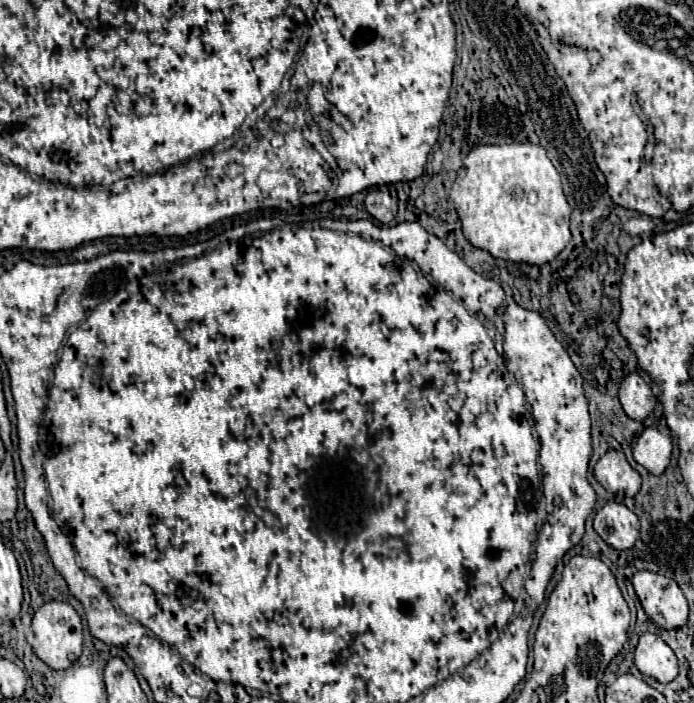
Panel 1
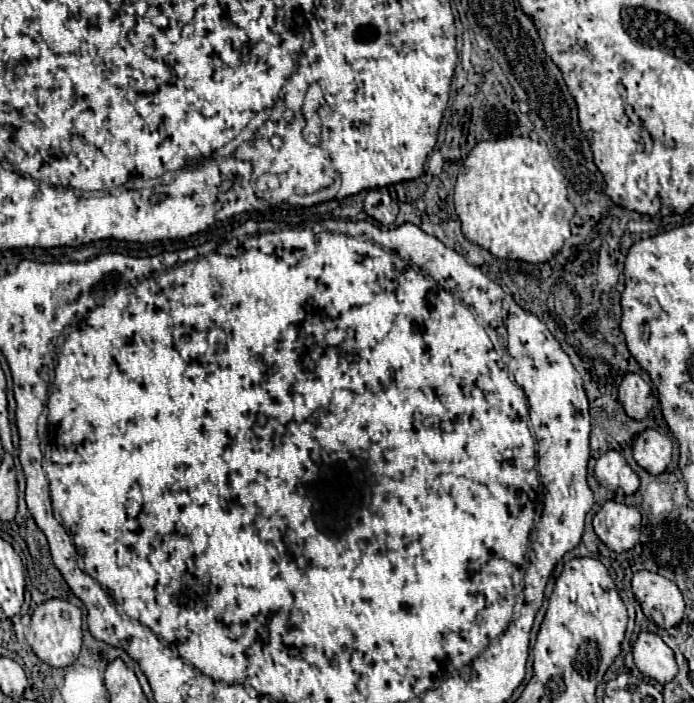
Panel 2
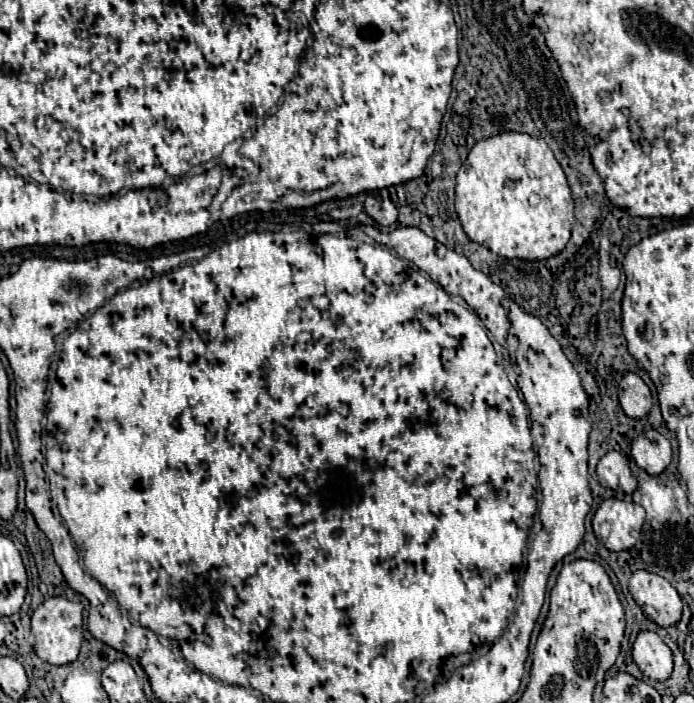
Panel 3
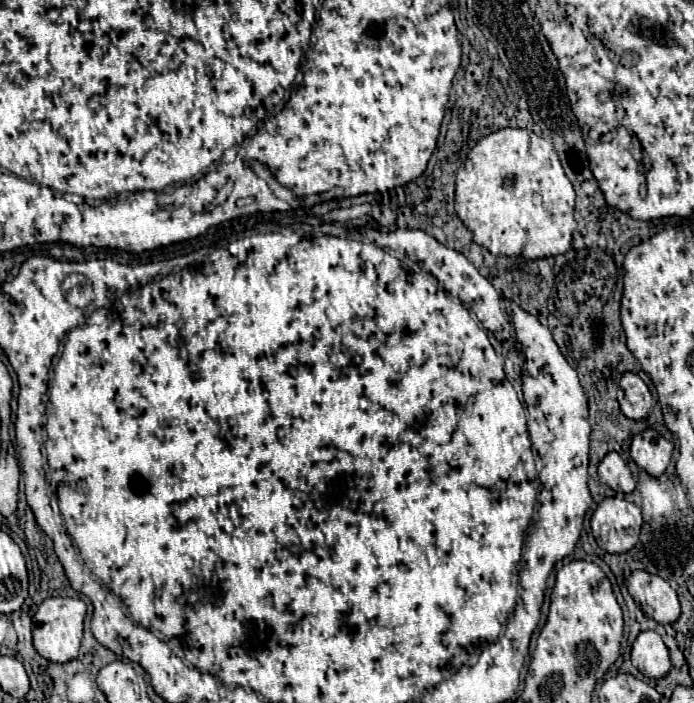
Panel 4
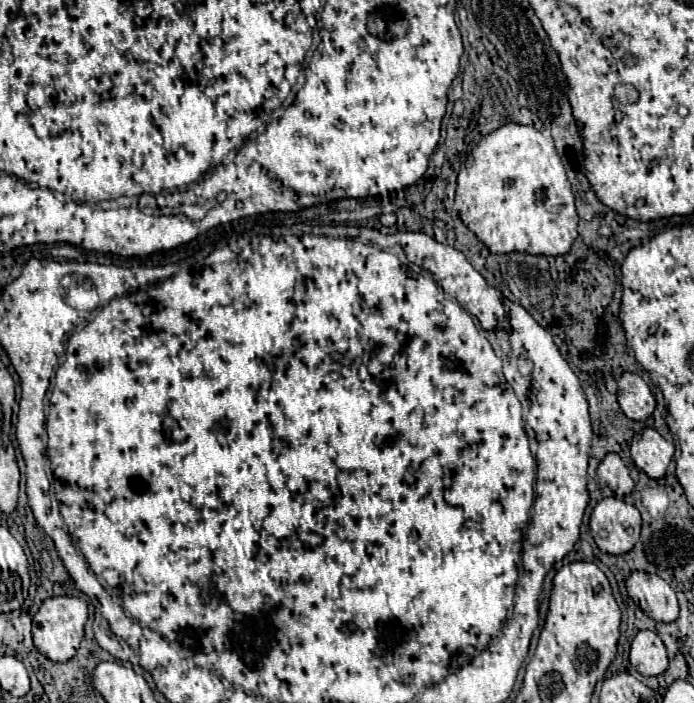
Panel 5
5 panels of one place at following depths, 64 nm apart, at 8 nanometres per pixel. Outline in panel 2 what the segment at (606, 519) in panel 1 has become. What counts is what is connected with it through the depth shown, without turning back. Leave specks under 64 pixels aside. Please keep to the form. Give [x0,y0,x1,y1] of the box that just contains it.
[594,500,640,552]

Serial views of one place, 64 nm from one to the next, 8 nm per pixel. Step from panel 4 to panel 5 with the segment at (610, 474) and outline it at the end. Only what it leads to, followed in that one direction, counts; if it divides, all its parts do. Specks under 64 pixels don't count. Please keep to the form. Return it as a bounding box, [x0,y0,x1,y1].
[598,454,634,498]

